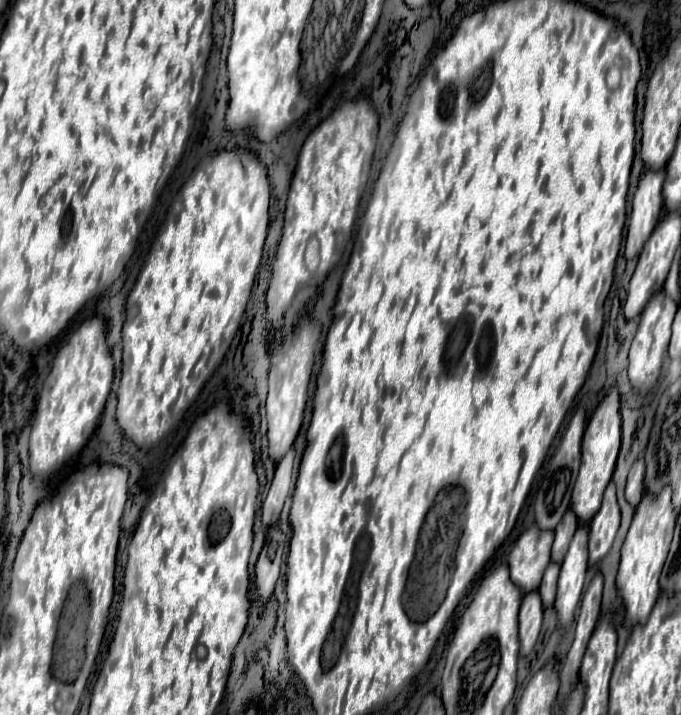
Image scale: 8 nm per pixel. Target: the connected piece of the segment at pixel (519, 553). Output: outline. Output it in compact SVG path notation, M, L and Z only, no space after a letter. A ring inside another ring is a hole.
M531 526L519 536L517 544L513 546L507 562L511 578L515 586L521 588L523 594L539 588L543 572L551 562L551 544L553 544L551 530L539 530L537 526Z

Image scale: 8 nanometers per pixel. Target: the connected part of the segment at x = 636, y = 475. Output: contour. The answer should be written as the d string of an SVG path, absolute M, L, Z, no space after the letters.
M639 458L631 472L629 472L629 478L627 478L627 486L625 486L625 496L627 496L627 502L637 506L641 502L641 496L643 496L643 472L645 472L645 464L643 460Z

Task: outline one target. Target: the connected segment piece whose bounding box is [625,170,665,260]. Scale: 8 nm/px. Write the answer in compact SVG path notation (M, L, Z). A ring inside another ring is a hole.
M649 170L641 176L639 188L633 198L633 210L627 226L627 242L625 242L625 258L637 258L649 240L653 228L661 220L661 202L663 202L663 170Z

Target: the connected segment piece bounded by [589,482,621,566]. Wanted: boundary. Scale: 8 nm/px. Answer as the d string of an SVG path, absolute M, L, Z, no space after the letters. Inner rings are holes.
M611 482L605 490L601 510L589 524L589 566L595 566L613 546L615 534L619 530L619 506L615 496L615 484Z

